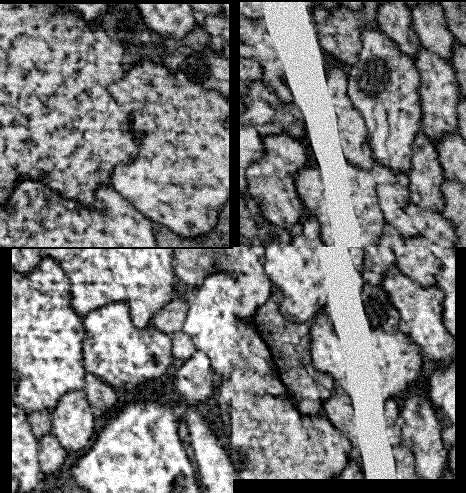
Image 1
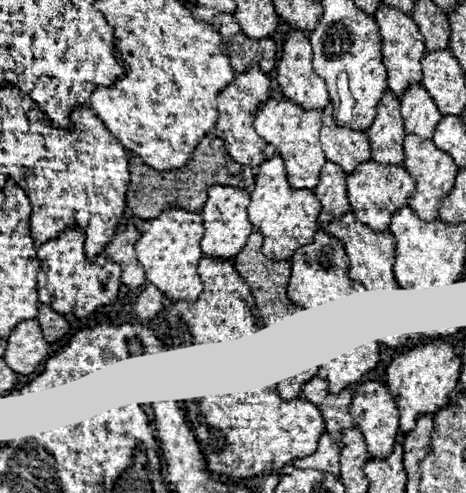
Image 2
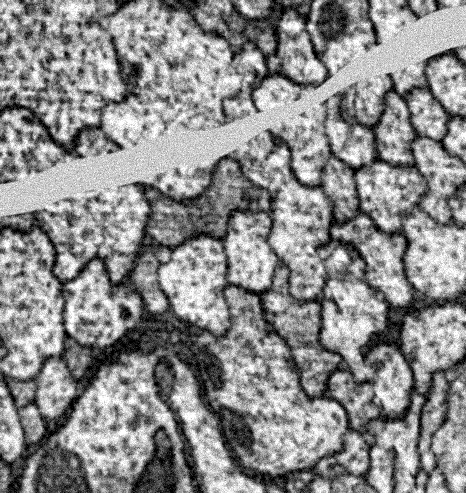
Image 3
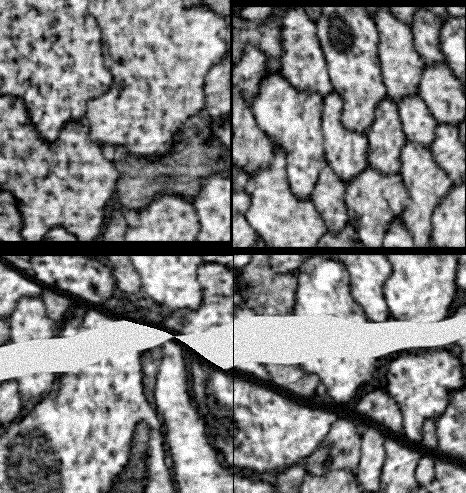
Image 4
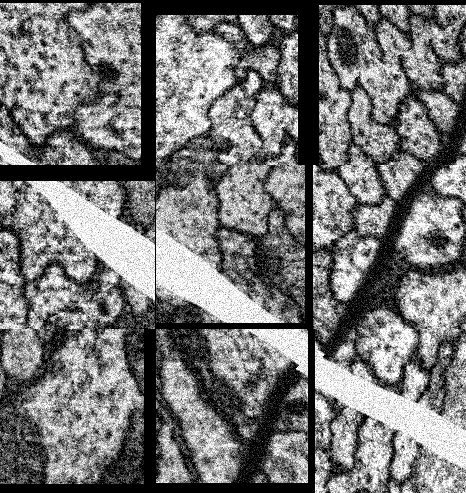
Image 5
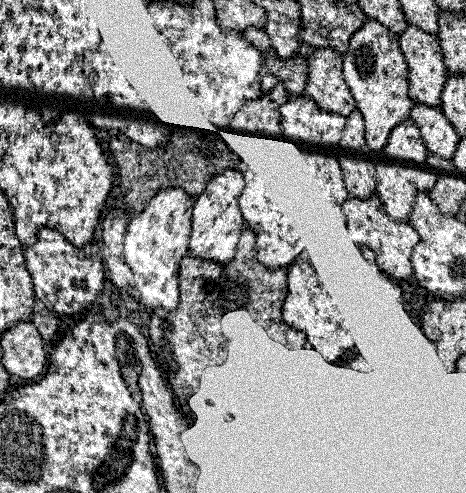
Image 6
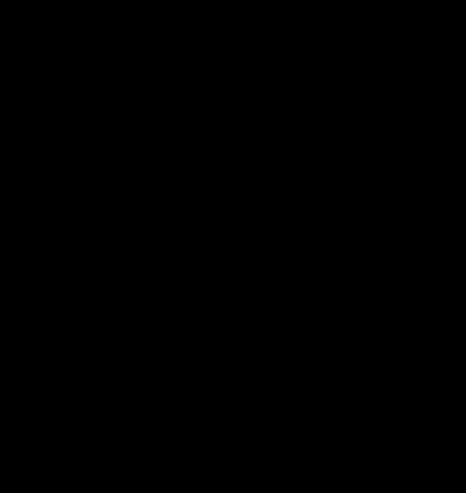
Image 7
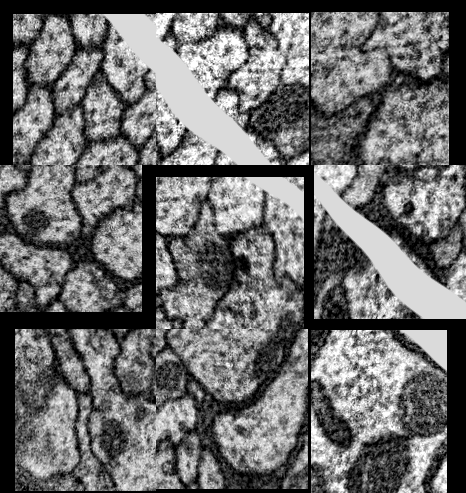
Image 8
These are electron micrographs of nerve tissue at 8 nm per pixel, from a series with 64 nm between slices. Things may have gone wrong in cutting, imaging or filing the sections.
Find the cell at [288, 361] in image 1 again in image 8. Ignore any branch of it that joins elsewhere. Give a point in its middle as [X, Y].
[202, 266]

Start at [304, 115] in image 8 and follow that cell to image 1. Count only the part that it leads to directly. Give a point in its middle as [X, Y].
[196, 257]

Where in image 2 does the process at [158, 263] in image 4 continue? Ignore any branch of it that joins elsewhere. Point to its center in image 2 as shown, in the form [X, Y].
[170, 250]

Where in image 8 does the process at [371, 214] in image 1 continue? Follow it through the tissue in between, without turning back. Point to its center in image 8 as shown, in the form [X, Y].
[206, 67]

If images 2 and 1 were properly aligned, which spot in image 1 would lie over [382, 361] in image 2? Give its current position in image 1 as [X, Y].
[424, 364]

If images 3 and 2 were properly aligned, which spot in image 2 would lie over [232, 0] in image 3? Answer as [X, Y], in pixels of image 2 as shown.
[238, 15]

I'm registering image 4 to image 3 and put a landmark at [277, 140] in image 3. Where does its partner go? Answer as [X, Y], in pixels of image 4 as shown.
[274, 156]

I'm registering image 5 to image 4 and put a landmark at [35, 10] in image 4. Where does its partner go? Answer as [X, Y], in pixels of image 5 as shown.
[7, 16]

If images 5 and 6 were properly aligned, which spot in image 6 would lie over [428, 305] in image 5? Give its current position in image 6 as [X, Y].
[447, 333]

